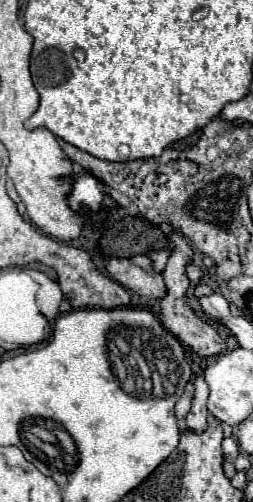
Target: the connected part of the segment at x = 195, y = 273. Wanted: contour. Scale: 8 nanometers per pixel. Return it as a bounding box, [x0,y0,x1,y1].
[185,263,203,291]

